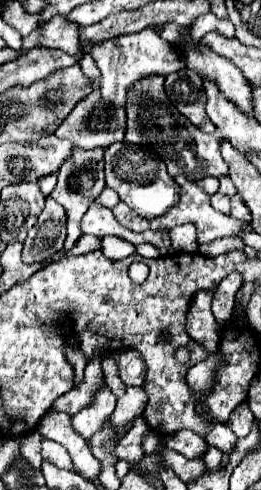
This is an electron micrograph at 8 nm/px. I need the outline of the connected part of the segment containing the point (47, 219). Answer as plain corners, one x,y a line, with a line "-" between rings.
51,196
45,200
45,208
37,218
37,224
29,230
23,244
23,262
43,262
51,254
63,250
65,242
65,210
53,202

